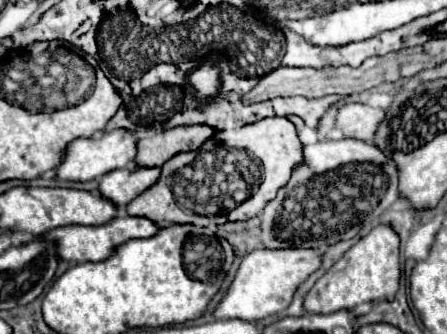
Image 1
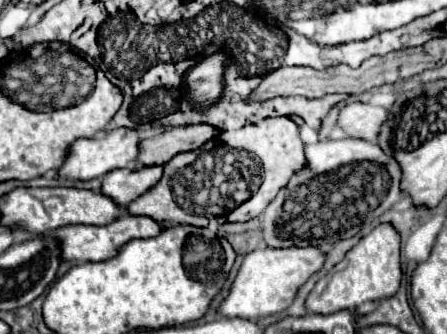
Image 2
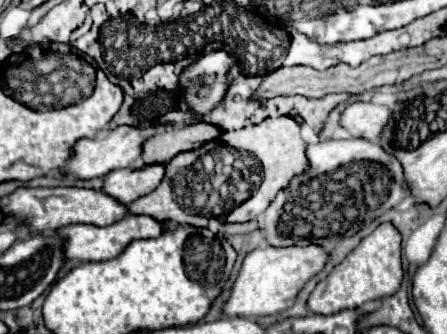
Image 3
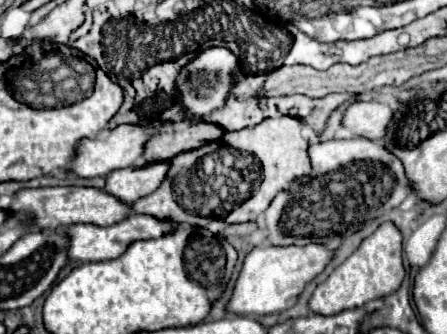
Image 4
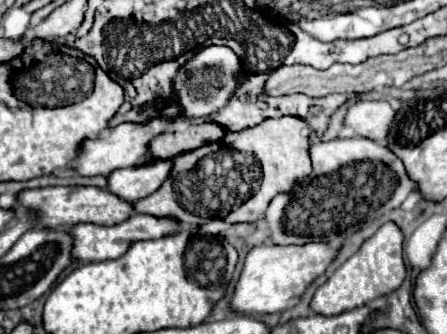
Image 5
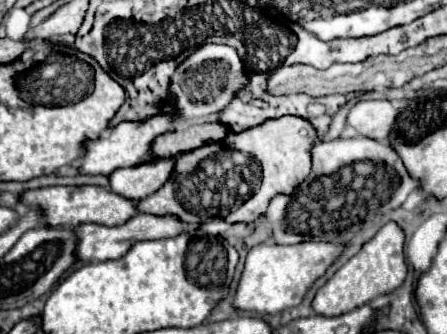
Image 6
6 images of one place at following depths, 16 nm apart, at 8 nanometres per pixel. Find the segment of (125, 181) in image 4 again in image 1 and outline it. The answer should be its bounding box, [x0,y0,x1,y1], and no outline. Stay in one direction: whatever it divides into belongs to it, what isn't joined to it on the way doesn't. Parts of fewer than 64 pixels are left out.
[98,168,160,206]

